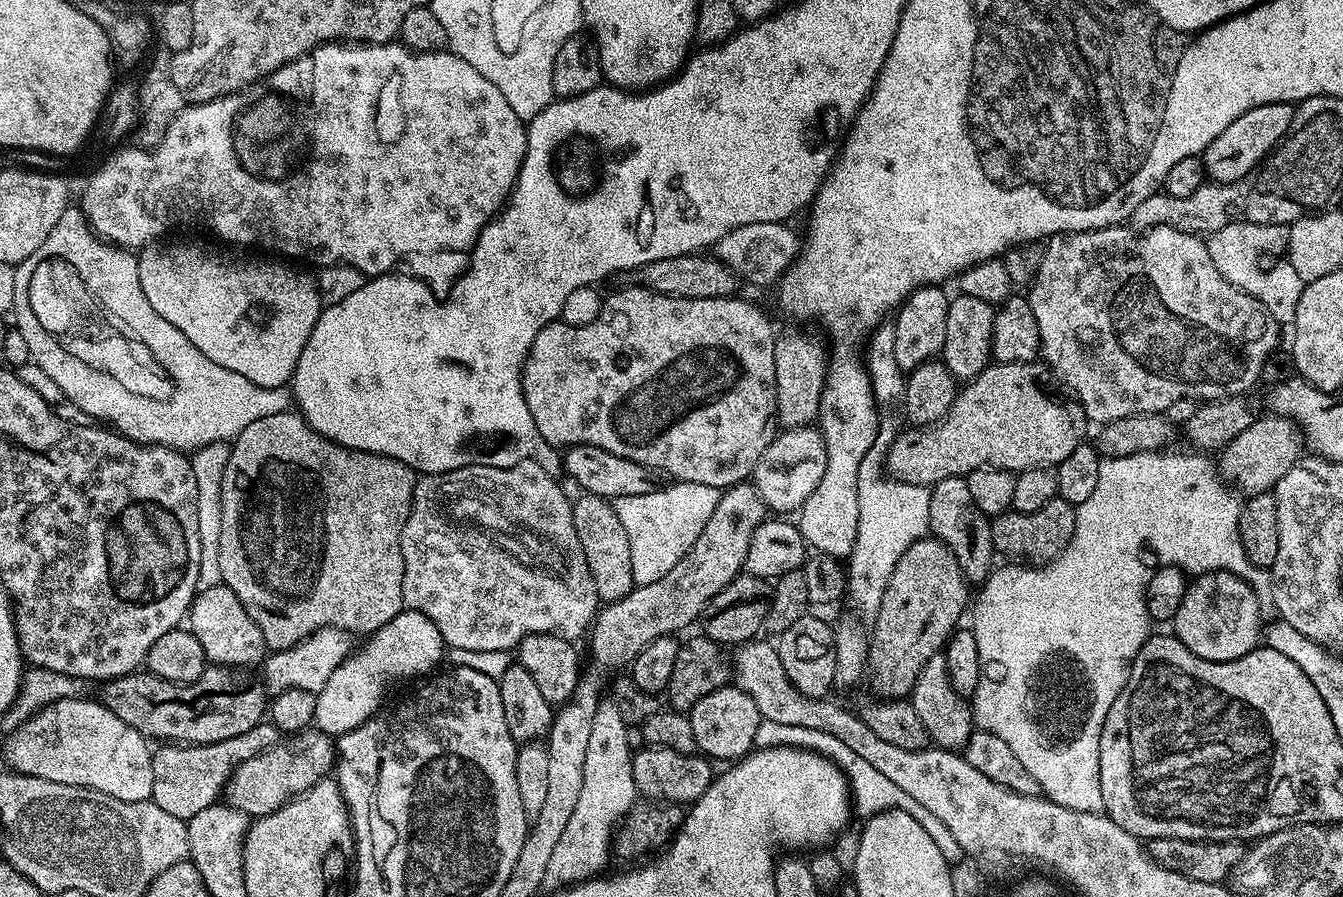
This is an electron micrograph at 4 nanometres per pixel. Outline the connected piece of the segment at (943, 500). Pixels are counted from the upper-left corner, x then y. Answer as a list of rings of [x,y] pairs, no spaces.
[[[962,476],[946,478],[930,488],[930,522],[931,535],[940,540],[954,554],[958,566],[962,570],[969,585],[979,586],[993,571],[992,556],[992,520],[984,515],[978,506],[974,506],[974,498],[970,494],[967,479]]]

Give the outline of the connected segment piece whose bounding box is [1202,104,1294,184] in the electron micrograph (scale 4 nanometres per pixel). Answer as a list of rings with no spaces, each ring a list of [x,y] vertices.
[[[1263,104],[1254,110],[1246,110],[1242,118],[1234,118],[1210,146],[1202,154],[1204,161],[1204,175],[1214,184],[1233,184],[1250,170],[1254,170],[1257,164],[1288,135],[1294,115],[1294,108],[1291,104]]]

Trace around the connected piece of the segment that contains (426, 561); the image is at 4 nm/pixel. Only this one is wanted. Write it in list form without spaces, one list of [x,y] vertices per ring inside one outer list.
[[[523,460],[517,464],[509,464],[501,466],[498,464],[471,464],[465,468],[458,470],[450,470],[449,472],[439,472],[433,476],[424,474],[416,481],[416,489],[412,492],[412,509],[406,518],[406,526],[402,526],[402,534],[400,535],[400,545],[402,546],[402,562],[404,563],[404,573],[402,574],[402,594],[404,595],[405,605],[411,611],[426,614],[426,618],[430,618],[430,622],[434,622],[438,626],[438,630],[442,634],[445,645],[449,649],[457,648],[458,650],[498,650],[499,652],[508,652],[515,649],[521,640],[525,640],[530,634],[550,634],[551,636],[561,636],[567,640],[579,641],[579,636],[591,629],[598,609],[601,607],[602,601],[598,590],[594,586],[594,578],[590,574],[590,566],[586,566],[586,554],[582,554],[582,542],[578,542],[578,530],[574,530],[574,514],[572,513],[573,501],[568,500],[566,493],[560,489],[561,481],[555,476],[546,474],[546,470],[536,460]]]

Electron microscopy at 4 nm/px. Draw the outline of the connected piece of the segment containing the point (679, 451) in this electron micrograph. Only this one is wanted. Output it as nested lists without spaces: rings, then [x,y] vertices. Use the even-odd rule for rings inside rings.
[[[627,287],[614,293],[612,297],[608,296],[603,301],[598,318],[589,325],[570,326],[553,322],[538,330],[538,338],[534,338],[522,370],[522,390],[526,406],[530,406],[530,414],[534,417],[534,426],[538,426],[538,434],[542,434],[547,444],[560,450],[573,444],[589,444],[602,450],[610,450],[610,454],[618,454],[618,458],[630,458],[630,462],[645,464],[657,473],[665,472],[666,475],[673,476],[671,479],[676,482],[698,482],[702,486],[714,486],[718,490],[727,490],[735,484],[745,483],[758,466],[758,458],[766,454],[766,446],[770,446],[770,442],[778,435],[774,370],[777,329],[772,329],[767,314],[758,305],[740,300],[739,295],[691,300],[658,294],[649,288]]]

